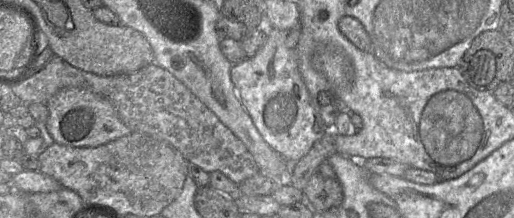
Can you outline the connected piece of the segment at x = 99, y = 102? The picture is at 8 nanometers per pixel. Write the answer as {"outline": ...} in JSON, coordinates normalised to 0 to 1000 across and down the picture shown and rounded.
{"outline":[[[125,404],[101,440],[89,486],[95,509],[89,583],[105,647],[138,674],[191,674],[255,610],[204,450],[175,413]]]}

